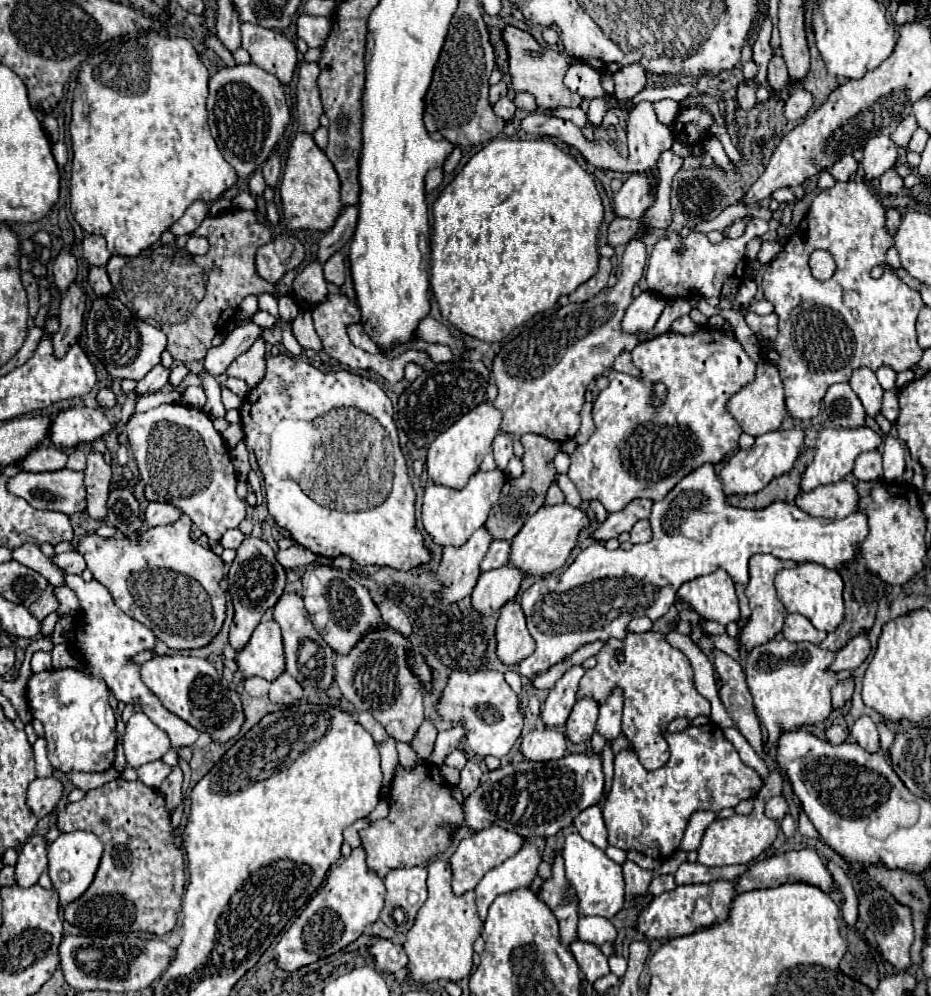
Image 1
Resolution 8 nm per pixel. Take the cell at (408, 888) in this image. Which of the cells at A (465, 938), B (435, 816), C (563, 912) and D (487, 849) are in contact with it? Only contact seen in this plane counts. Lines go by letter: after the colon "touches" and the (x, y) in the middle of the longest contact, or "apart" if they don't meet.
A: touches (425, 899)
B: touches (404, 866)
C: apart
D: apart

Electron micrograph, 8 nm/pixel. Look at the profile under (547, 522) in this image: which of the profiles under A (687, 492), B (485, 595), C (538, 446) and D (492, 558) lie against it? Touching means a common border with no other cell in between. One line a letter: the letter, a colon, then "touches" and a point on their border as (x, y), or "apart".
A: touches (550, 572)
B: touches (518, 568)
C: touches (527, 520)
D: touches (510, 552)

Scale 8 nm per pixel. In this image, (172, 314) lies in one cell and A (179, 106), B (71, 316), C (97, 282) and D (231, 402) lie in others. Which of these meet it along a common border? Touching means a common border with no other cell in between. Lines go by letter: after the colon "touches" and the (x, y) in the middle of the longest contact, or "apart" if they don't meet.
A: touches (136, 254)
B: apart
C: touches (109, 280)
D: apart

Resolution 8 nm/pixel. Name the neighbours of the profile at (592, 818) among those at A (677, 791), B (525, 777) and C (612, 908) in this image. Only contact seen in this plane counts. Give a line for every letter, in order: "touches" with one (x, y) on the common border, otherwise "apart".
A: touches (605, 824)
B: touches (582, 810)
C: touches (588, 840)

